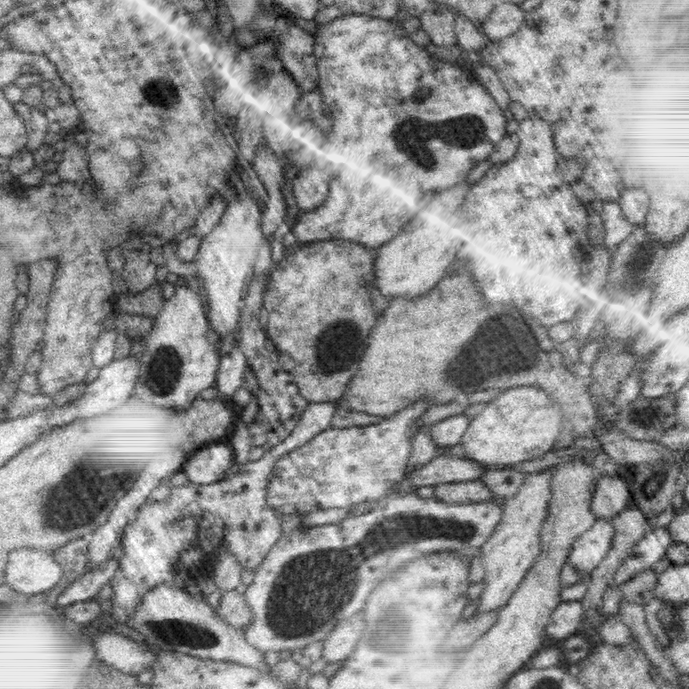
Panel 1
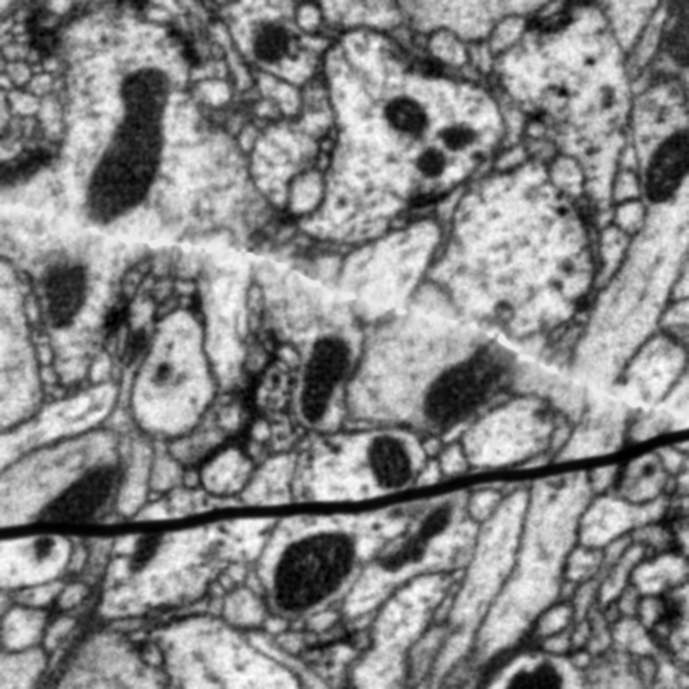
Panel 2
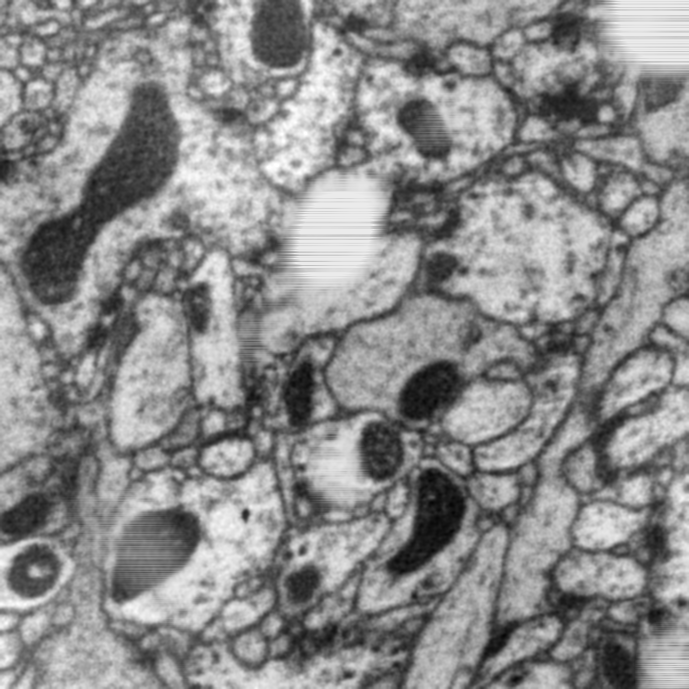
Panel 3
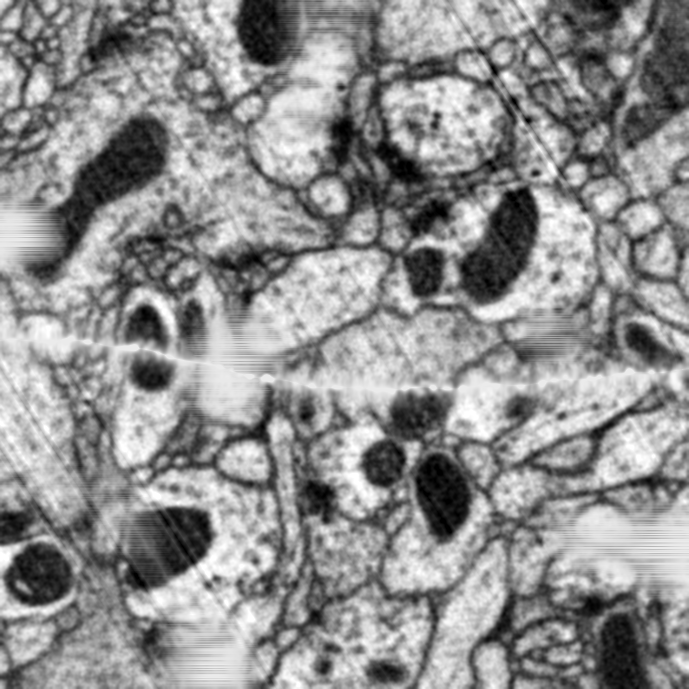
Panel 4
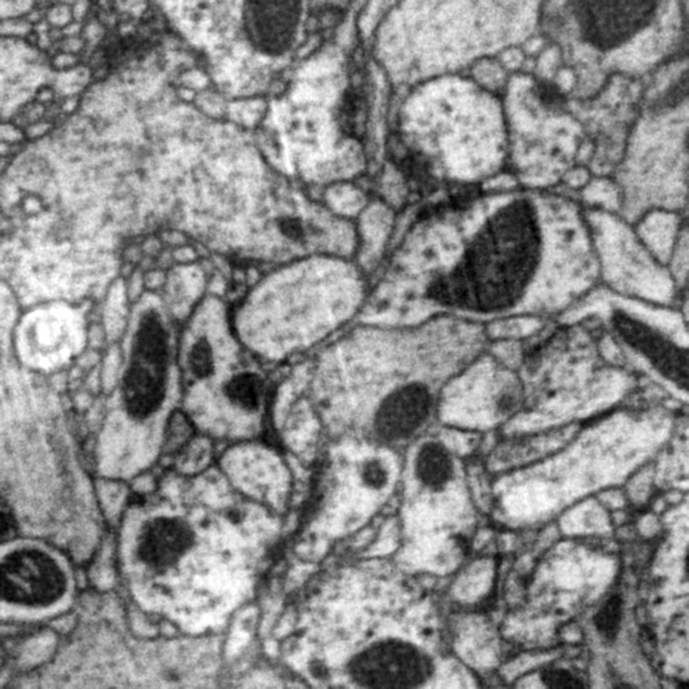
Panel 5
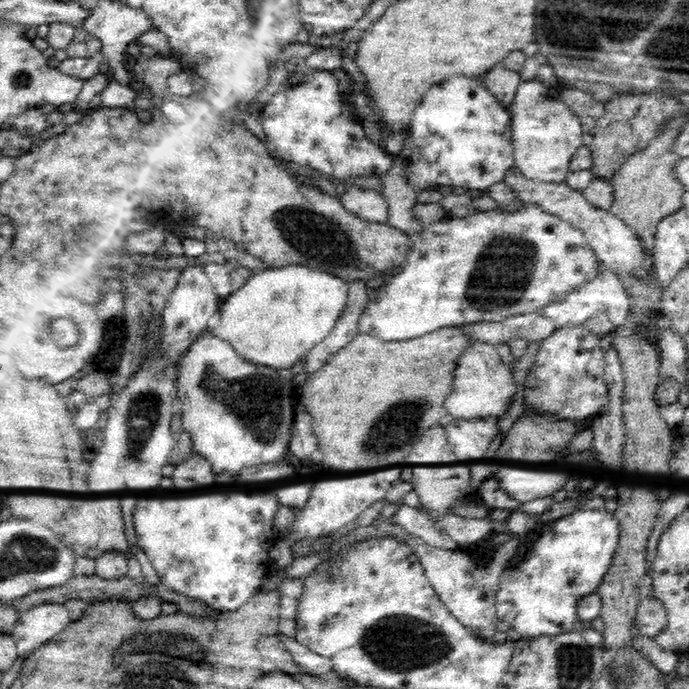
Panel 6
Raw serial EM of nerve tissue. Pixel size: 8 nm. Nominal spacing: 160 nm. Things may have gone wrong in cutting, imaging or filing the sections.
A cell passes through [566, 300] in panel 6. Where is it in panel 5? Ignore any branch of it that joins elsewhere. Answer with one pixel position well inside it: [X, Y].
[655, 340]

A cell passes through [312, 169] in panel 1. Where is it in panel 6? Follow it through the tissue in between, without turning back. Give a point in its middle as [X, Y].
[366, 204]

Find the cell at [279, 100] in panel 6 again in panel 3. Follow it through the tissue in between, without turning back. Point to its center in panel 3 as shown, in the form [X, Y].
[303, 141]

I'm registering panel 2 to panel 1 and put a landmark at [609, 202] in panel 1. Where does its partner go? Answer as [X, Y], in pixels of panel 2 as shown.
[608, 210]

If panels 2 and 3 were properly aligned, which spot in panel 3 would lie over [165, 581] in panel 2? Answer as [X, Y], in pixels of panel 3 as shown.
[159, 597]

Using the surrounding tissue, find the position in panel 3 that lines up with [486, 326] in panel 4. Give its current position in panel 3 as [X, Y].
[493, 326]

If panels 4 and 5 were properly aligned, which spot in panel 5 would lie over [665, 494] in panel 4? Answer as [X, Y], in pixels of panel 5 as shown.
[658, 494]

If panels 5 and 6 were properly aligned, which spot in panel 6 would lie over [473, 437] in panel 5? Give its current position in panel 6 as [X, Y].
[479, 442]

